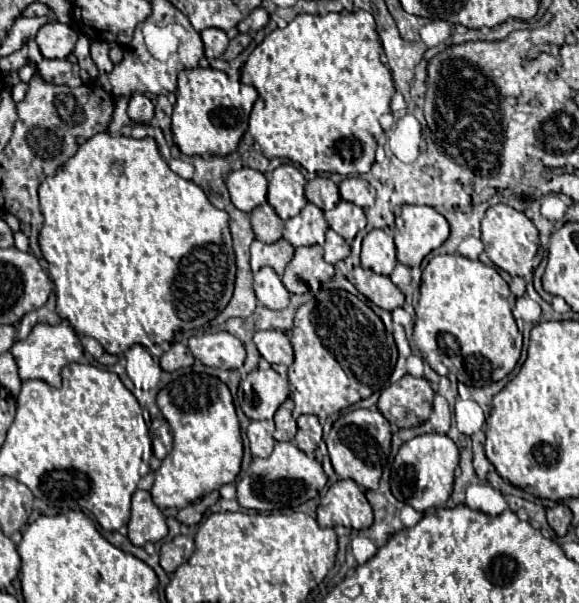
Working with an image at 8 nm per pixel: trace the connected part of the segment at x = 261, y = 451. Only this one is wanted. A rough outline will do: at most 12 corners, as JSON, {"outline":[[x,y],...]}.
{"outline":[[251,421],[251,453],[269,457],[275,447],[273,421]]}

